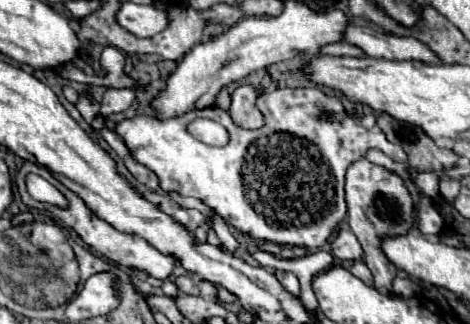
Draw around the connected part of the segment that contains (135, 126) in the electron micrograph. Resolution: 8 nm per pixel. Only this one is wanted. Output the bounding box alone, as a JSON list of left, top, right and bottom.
[116,87,406,249]

